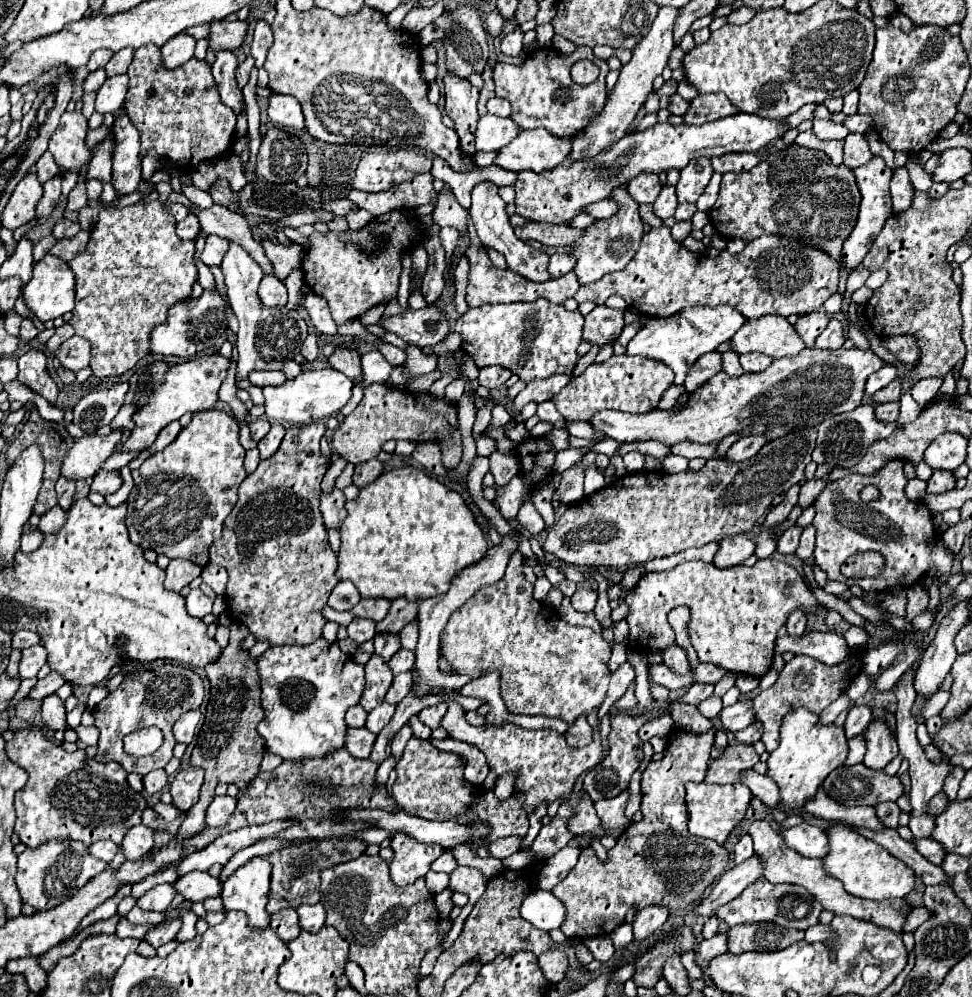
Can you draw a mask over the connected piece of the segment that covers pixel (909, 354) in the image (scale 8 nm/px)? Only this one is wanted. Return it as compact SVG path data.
M913 336L885 338L883 346L887 346L905 364L917 364L917 360L921 358L921 350L917 348L917 340L913 340Z

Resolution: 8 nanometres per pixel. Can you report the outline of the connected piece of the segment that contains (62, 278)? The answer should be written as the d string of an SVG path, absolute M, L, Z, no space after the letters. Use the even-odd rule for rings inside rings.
M43 256L35 262L33 278L23 288L27 306L41 322L55 320L75 306L75 276L67 262L57 256Z

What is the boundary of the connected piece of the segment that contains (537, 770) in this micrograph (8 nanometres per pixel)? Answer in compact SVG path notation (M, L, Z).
M629 662L623 663L611 674L606 698L597 712L597 724L593 728L593 742L587 744L587 746L583 746L583 748L571 748L571 746L567 746L565 736L559 734L557 730L551 730L551 728L525 730L525 728L515 726L511 722L501 724L501 726L471 726L471 724L467 724L467 720L463 716L463 708L455 700L447 700L449 712L445 714L441 726L455 740L469 742L469 744L477 746L485 754L487 764L497 774L497 778L501 778L505 772L509 772L509 774L517 772L515 794L525 794L523 808L525 808L527 814L533 814L539 804L547 804L549 806L557 798L567 800L571 796L573 786L579 780L579 776L585 774L587 770L595 768L599 762L603 762L603 758L607 756L607 752L603 750L601 736L599 736L601 718L609 712L614 701L620 699L625 694L629 684L634 679L635 672Z

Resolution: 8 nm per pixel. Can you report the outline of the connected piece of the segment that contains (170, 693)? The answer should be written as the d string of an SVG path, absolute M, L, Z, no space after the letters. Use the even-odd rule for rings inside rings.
M165 664L157 670L127 674L125 682L91 710L91 714L95 718L95 726L101 732L95 758L99 762L117 762L123 766L125 772L135 772L141 776L145 776L147 772L151 772L155 768L165 768L165 764L173 756L173 746L177 744L171 728L183 712L201 706L203 692L205 692L205 688L203 688L203 680L199 678L199 674L195 674L193 670L183 668L179 664ZM145 726L161 728L161 732L165 736L161 748L155 750L151 756L141 756L141 758L127 754L123 750L123 738L129 732L135 732Z

